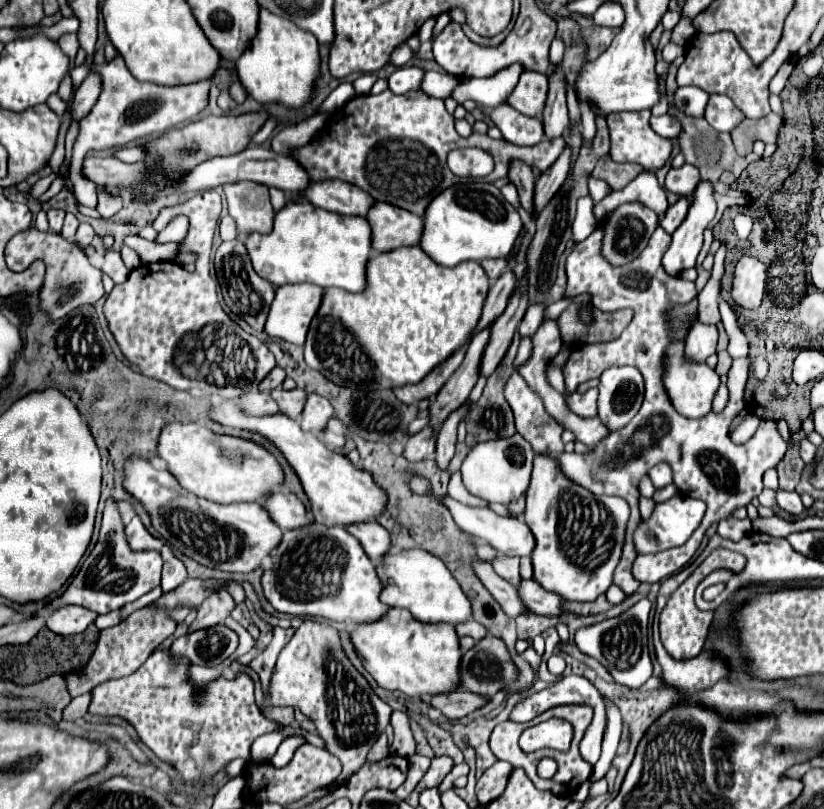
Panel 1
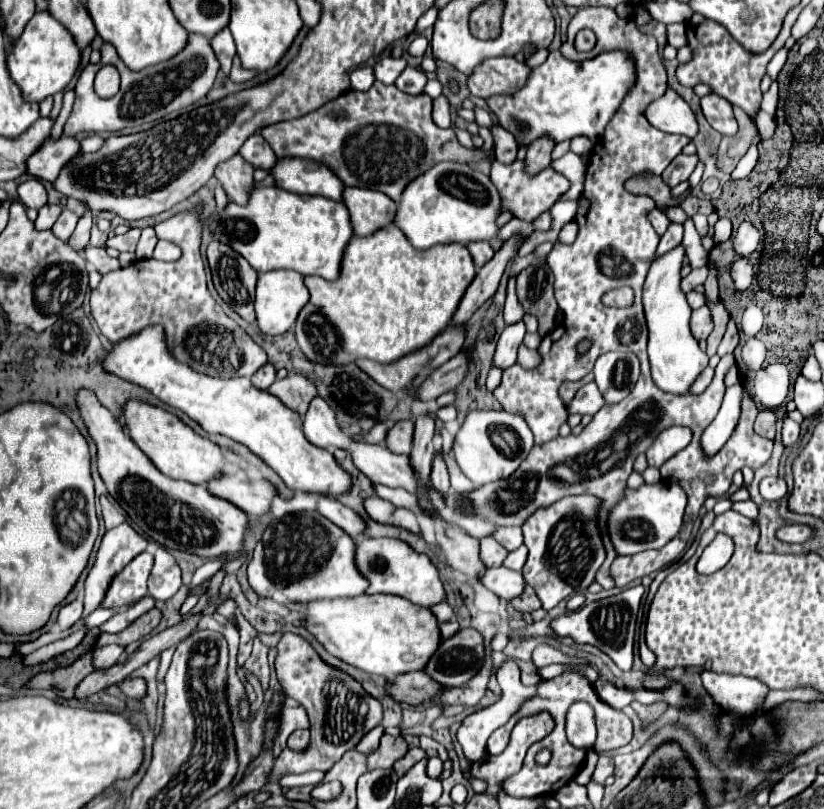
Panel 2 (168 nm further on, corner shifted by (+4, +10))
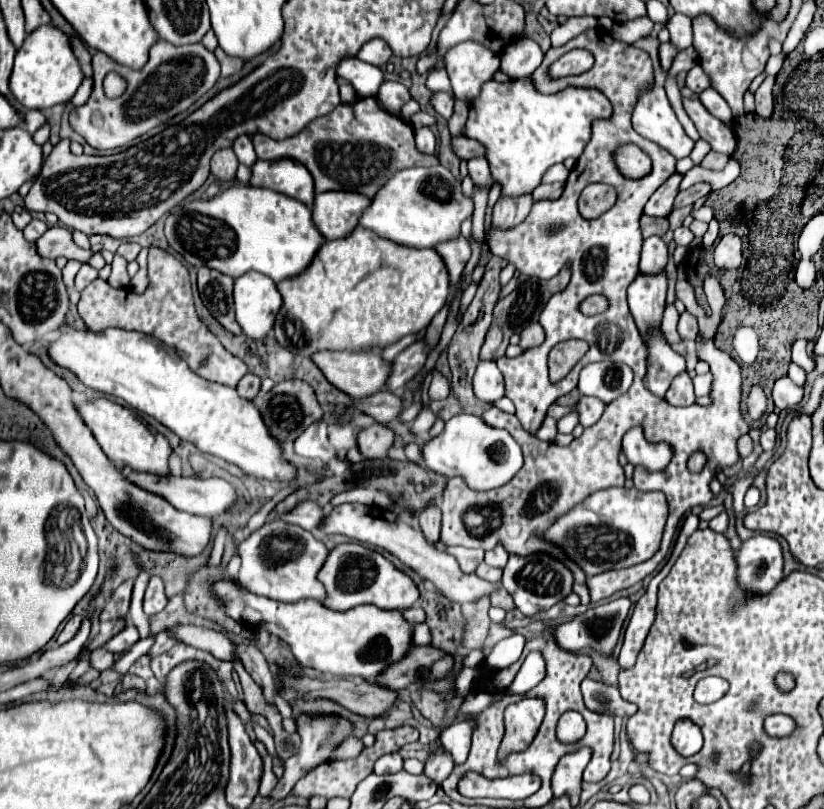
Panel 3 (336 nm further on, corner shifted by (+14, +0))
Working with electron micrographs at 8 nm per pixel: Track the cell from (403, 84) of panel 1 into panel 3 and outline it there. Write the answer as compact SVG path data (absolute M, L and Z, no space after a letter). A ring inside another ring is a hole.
M350 57L350 59L344 59L340 65L338 65L338 77L344 77L352 83L352 87L356 89L356 93L360 97L366 97L366 95L376 95L380 85L384 83L384 73L380 67L374 67L370 63L364 63L360 61L358 57Z

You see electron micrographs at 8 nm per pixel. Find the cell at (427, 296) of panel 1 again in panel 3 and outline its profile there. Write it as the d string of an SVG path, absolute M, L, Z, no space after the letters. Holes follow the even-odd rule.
M356 227L348 237L326 241L312 265L294 279L286 279L276 285L284 305L276 315L274 333L282 347L302 357L310 357L314 351L370 351L384 349L390 343L400 341L406 335L424 331L438 311L446 305L450 291L450 277L446 263L434 249L410 249L396 245L388 239L376 237L374 231Z

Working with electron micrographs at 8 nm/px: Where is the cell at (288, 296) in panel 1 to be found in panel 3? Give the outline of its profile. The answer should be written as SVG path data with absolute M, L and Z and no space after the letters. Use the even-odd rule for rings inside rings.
M248 271L234 283L236 321L250 339L264 339L274 329L274 319L282 309L282 295L276 283L256 271Z

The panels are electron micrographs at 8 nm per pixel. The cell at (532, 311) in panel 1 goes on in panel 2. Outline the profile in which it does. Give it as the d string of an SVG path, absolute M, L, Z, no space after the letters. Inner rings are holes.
M522 321L516 323L516 325L510 325L502 331L498 345L496 345L494 359L492 359L492 367L498 367L498 369L504 371L504 369L508 369L510 365L516 363L516 349L522 343L524 333L526 333L526 327L524 327Z

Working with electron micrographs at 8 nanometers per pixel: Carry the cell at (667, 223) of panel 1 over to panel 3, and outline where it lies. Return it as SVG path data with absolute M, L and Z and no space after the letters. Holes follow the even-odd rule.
M666 271L660 273L640 273L628 287L628 305L632 317L642 331L650 325L662 321L662 311L666 303Z

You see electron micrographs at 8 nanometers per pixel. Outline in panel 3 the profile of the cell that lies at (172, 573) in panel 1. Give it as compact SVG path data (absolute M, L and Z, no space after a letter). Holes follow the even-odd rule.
M158 575L150 577L150 583L144 593L144 613L146 615L160 613L166 607L166 603L168 603L168 597L164 593L164 581Z

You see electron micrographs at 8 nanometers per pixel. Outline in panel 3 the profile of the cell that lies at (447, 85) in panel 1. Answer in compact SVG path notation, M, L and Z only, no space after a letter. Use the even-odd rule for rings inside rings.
M386 81L380 87L378 95L388 111L400 111L400 107L410 99L408 87L404 87L400 81Z

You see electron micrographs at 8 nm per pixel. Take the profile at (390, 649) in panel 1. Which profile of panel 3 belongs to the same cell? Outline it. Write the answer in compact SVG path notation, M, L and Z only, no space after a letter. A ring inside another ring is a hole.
M218 581L214 593L224 601L226 613L232 619L266 629L286 641L300 665L338 677L362 677L366 681L374 681L374 675L380 675L390 667L390 663L398 663L398 659L402 659L402 655L412 647L412 625L400 611L386 611L374 605L334 611L314 599L280 603L242 591L238 585L228 581Z

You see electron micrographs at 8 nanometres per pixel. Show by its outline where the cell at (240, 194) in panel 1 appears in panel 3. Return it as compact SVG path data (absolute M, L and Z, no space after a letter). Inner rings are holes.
M220 149L214 153L212 163L210 163L212 175L216 177L216 181L232 181L236 177L236 169L238 169L238 159L234 155L232 149Z

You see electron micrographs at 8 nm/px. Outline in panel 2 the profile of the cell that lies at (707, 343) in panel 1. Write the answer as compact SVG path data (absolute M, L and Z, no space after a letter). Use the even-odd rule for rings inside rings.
M700 307L700 309L692 311L690 329L692 329L692 335L696 339L706 339L710 335L710 331L712 331L712 317L710 317L708 307Z

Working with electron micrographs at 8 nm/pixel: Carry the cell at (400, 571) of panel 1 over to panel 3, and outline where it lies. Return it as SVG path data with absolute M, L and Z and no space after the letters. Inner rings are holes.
M344 543L330 551L324 567L318 573L318 579L324 583L328 597L324 601L326 607L334 611L346 611L356 605L372 603L380 609L398 609L404 611L420 599L420 591L416 583L400 569L396 569L384 555L378 551L366 549L360 543Z

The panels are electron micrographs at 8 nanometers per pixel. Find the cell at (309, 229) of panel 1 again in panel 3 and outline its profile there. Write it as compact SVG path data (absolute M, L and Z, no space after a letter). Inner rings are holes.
M228 187L220 191L210 201L194 201L186 203L182 209L170 211L164 227L168 245L174 253L178 253L186 263L194 267L210 267L218 269L230 277L244 275L246 271L258 271L280 283L282 279L298 277L306 267L310 267L318 247L326 241L324 235L314 227L312 211L304 203L296 199L288 199L286 195L278 195L276 191L266 191L260 187Z

